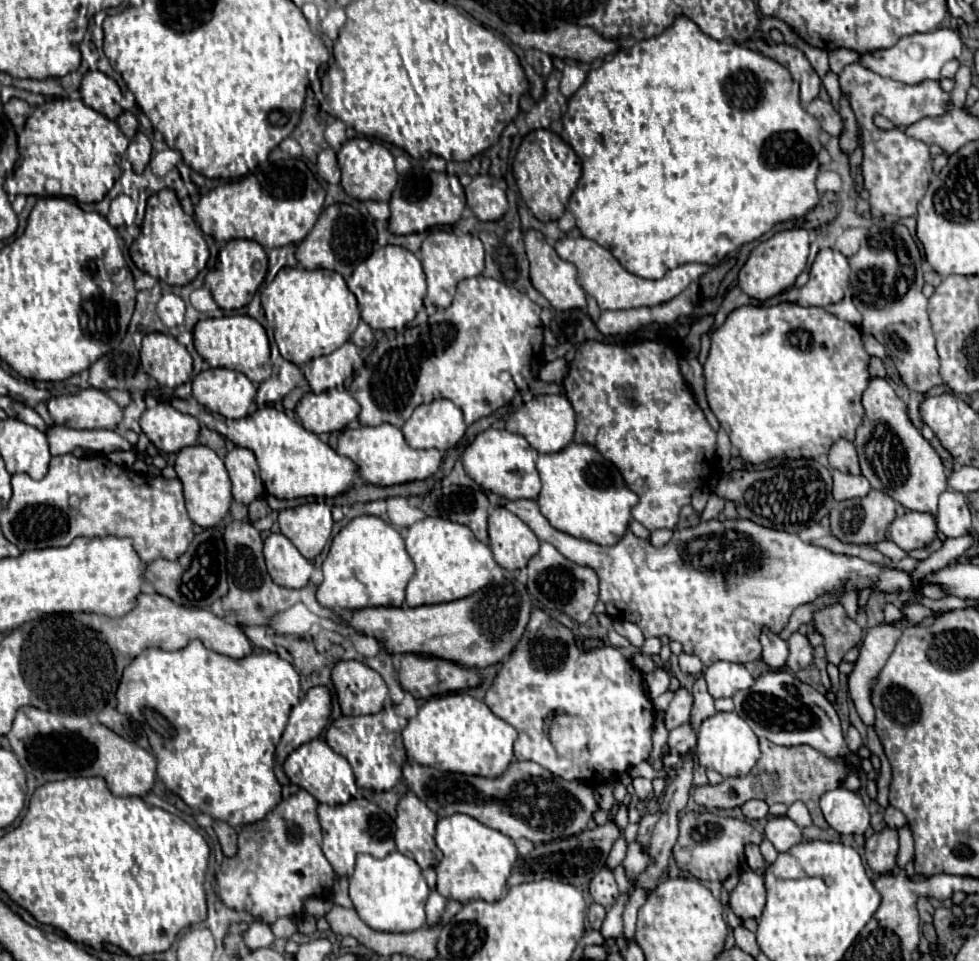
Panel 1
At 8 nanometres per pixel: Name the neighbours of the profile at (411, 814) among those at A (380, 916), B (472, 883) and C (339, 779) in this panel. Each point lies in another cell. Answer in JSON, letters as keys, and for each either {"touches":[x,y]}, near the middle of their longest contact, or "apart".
{"A":{"touches":[410,858]},"B":{"touches":[436,844]},"C":"apart"}

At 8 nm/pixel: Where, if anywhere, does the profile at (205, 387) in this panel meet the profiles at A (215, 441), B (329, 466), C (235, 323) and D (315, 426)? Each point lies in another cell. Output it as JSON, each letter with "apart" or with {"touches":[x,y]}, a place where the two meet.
{"A":"apart","B":{"touches":[219,413]},"C":{"touches":[234,370]},"D":"apart"}

